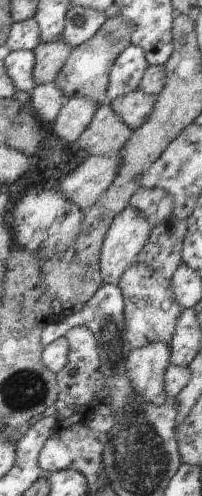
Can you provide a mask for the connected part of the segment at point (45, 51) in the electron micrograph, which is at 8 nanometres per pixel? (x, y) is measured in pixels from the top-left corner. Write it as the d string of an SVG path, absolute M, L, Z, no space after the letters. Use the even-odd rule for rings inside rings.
M62 37L50 43L39 43L34 49L36 65L34 66L34 83L50 83L56 79L64 63L72 53L72 47L64 43Z

